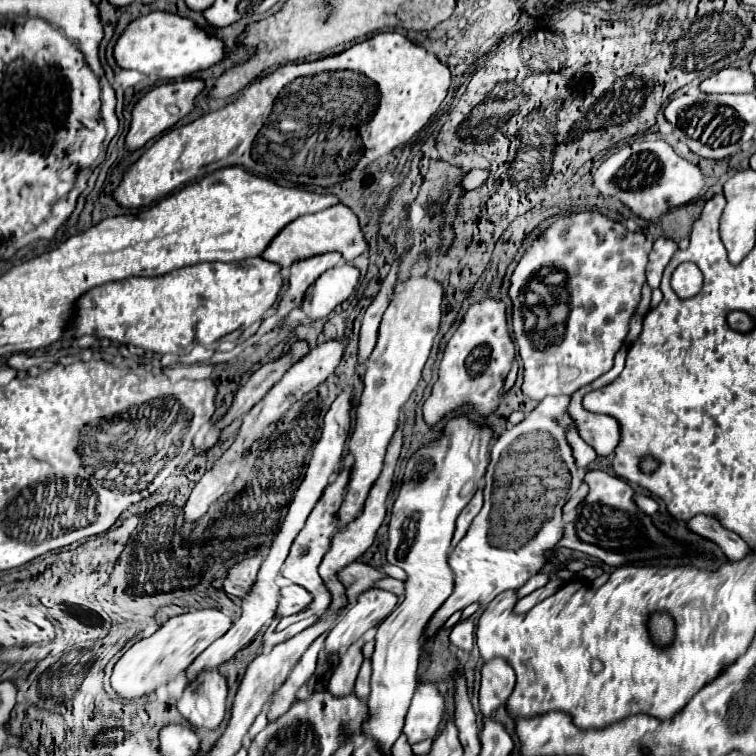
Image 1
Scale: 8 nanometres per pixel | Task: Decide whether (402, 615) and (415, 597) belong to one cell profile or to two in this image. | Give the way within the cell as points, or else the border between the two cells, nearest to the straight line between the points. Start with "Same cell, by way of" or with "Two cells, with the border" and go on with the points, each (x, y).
Same cell, by way of (411, 606)

